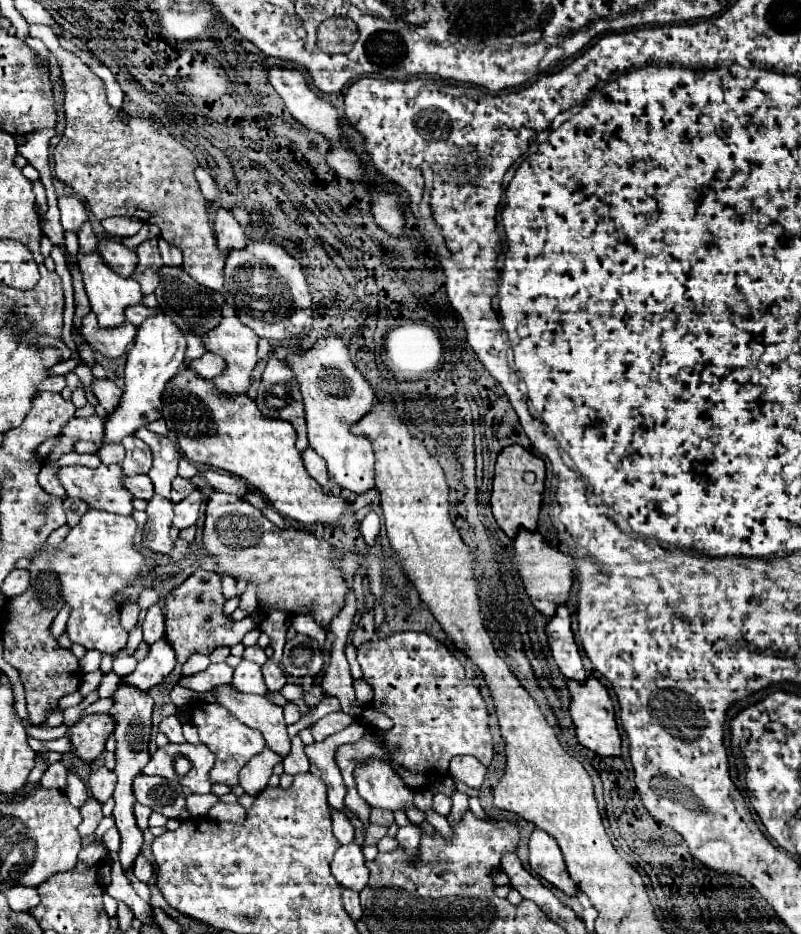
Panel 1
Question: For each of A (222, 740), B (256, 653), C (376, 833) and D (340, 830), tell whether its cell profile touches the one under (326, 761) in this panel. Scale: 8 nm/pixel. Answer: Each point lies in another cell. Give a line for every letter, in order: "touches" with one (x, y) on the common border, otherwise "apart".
A: apart
B: apart
C: touches (365, 835)
D: touches (348, 820)

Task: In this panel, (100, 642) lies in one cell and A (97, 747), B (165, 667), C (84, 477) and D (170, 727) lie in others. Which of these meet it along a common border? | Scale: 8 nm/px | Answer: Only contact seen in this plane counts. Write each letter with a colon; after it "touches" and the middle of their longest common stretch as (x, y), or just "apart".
A: apart
B: apart
C: touches (110, 512)
D: apart

